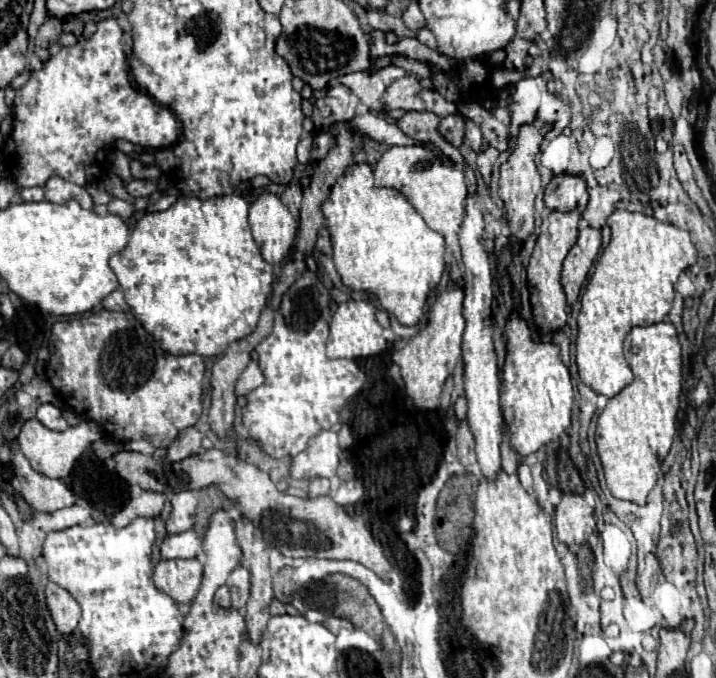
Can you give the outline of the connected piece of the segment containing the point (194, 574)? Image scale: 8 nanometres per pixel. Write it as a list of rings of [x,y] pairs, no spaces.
[[[160,560],[152,576],[156,588],[176,602],[192,602],[202,582],[202,564],[192,560]]]

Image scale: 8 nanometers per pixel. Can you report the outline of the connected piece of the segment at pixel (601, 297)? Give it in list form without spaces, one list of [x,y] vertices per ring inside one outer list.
[[[614,210],[606,222],[612,230],[612,238],[582,294],[576,364],[580,380],[586,386],[612,398],[634,378],[622,350],[626,334],[634,326],[648,326],[666,320],[674,300],[674,282],[680,272],[696,264],[698,254],[686,230],[668,222],[658,222],[652,216]]]

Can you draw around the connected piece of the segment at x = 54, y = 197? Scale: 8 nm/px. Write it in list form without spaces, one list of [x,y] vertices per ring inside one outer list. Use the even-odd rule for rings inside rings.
[[[52,176],[52,178],[48,178],[48,182],[44,184],[44,200],[48,200],[48,202],[64,204],[64,202],[68,202],[68,200],[72,200],[72,198],[78,200],[80,206],[86,208],[86,210],[90,210],[90,208],[94,206],[90,194],[88,194],[82,186],[78,186],[78,184],[74,184],[74,182],[68,182],[68,180],[62,180],[62,178],[58,178],[58,176]]]

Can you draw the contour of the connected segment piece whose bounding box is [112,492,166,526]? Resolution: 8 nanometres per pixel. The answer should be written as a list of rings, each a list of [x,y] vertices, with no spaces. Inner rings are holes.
[[[142,492],[138,498],[130,500],[122,510],[118,510],[112,518],[114,526],[126,526],[134,518],[144,516],[144,518],[156,518],[164,506],[166,496],[156,494],[156,492]]]

